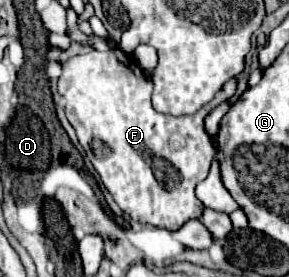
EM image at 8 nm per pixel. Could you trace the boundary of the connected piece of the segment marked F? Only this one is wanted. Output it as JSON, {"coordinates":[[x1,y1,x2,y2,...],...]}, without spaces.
{"coordinates":[[120,48,106,50,106,52,88,52,78,54,62,62,62,76,58,80,58,94,66,100,64,112,72,128,76,130,76,136,96,168,102,184,112,194,114,202,126,212,132,220,148,222,152,226,162,226,166,230,178,230,186,220,200,218,204,206,194,196,194,188,198,182,202,182,208,174,208,168,214,160,216,148,212,146,208,134,204,132,204,116,234,96,236,92,236,80,230,78,222,90,196,114,192,116,166,116,152,108,150,94,152,94,152,82,150,76,140,66,130,66,132,58,130,54,124,54]]}

